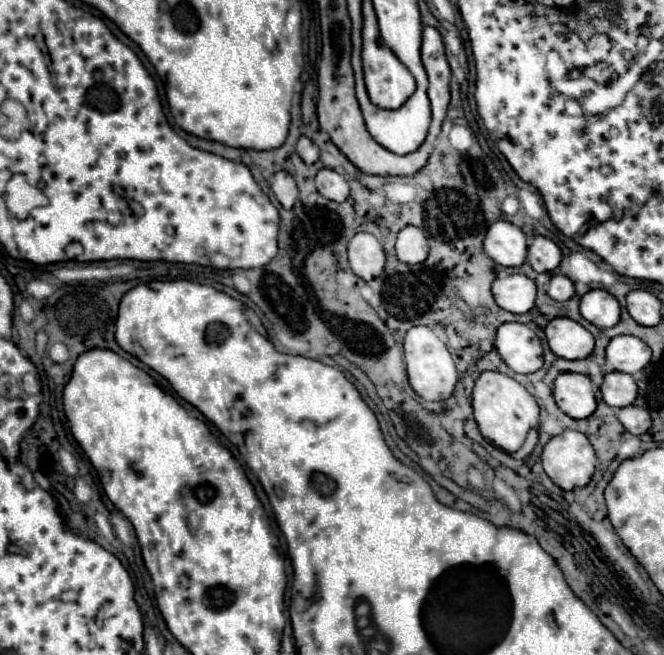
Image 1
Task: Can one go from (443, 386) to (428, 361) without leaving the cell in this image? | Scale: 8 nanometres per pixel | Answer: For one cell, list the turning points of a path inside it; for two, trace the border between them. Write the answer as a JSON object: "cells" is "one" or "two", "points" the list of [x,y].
{"cells":"one","points":[[442,386]]}

